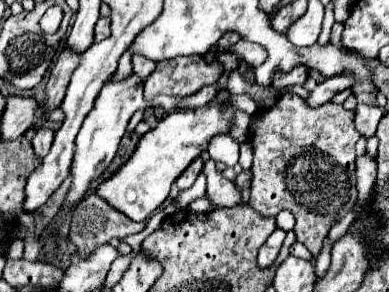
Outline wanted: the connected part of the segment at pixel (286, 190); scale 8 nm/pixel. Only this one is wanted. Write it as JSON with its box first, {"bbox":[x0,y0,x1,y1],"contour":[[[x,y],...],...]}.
{"bbox":[249,94,359,256],"contour":[[[285,94],[273,108],[257,112],[251,118],[249,138],[255,148],[255,158],[251,166],[253,180],[249,206],[253,206],[261,216],[277,216],[281,210],[289,210],[297,222],[297,240],[305,244],[313,252],[313,256],[319,254],[331,226],[339,222],[357,202],[355,144],[359,140],[359,132],[355,130],[353,118],[355,114],[351,110],[345,110],[341,104],[329,102],[319,108],[309,108],[297,94]]]}

